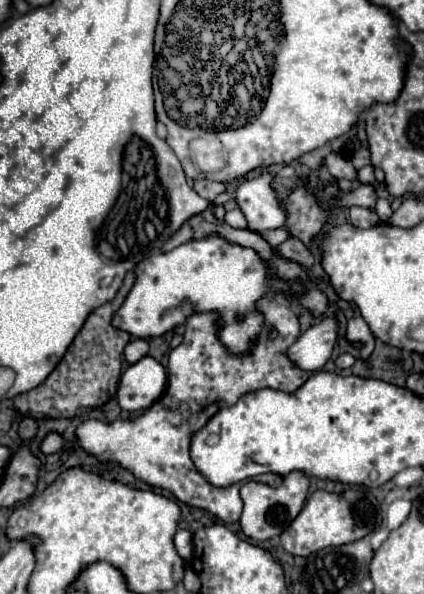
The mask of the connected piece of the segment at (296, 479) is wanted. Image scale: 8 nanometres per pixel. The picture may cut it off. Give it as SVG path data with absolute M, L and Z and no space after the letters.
M291 471L285 475L281 487L269 487L265 483L257 481L247 481L241 485L241 499L243 499L243 515L241 515L241 531L257 541L271 539L275 535L281 535L291 521L299 515L303 509L305 497L309 489L309 475L303 475L303 471Z

